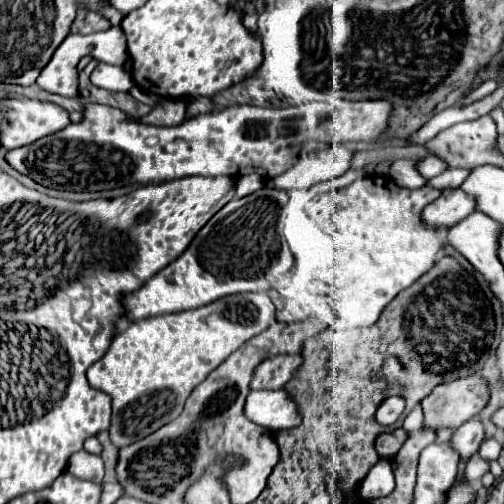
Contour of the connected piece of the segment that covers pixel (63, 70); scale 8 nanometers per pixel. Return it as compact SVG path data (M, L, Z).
M112 26L104 32L96 32L96 34L88 34L88 36L82 36L82 34L68 34L66 40L58 46L58 50L54 52L52 60L44 66L44 70L40 72L38 76L38 86L48 90L48 92L54 92L54 94L60 94L60 96L78 96L78 60L82 56L91 55L93 58L98 59L100 62L122 65L128 57L126 36L122 32L120 26Z

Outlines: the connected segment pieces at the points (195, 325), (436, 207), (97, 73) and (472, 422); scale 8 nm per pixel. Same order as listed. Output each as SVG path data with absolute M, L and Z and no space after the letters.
M246 292L232 294L220 300L214 300L206 306L184 310L176 314L152 316L136 320L128 330L114 336L108 352L88 368L88 382L92 388L98 388L112 396L112 426L110 438L116 448L132 444L156 432L164 424L176 420L184 408L190 392L206 380L206 376L218 368L234 350L238 350L246 340L260 334L274 322L274 304L266 292Z
M456 188L456 190L444 190L442 196L432 202L424 212L422 218L428 224L434 226L454 226L456 222L464 220L468 214L472 214L476 210L476 200L474 196L466 194L464 190Z
M98 64L90 80L94 86L106 88L106 90L130 90L134 86L130 74L126 74L120 66L110 66L110 64Z
M470 418L454 432L450 442L452 446L456 446L462 458L470 458L472 454L478 452L482 440L484 440L484 424L478 418Z

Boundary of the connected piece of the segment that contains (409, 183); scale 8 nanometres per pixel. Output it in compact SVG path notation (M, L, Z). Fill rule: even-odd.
M396 160L396 170L394 170L394 182L402 188L410 188L410 190L416 190L416 188L422 188L428 178L424 178L418 168L416 168L418 160Z

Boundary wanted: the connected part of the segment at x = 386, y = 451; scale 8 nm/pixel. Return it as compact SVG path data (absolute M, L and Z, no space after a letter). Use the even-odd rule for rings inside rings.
M398 428L398 430L390 432L390 434L380 434L380 438L378 438L378 454L380 454L380 458L390 460L400 450L400 446L404 444L404 438L406 438L406 434L404 434L402 428Z

